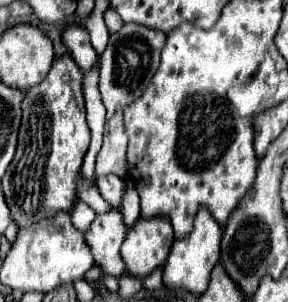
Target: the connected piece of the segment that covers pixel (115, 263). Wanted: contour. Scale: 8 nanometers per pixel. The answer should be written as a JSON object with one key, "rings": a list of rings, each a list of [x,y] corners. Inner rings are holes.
{"rings":[[[108,210],[96,216],[90,230],[86,232],[86,242],[94,254],[94,262],[104,268],[110,276],[120,276],[126,264],[120,256],[120,244],[126,238],[126,224],[120,210]]]}

